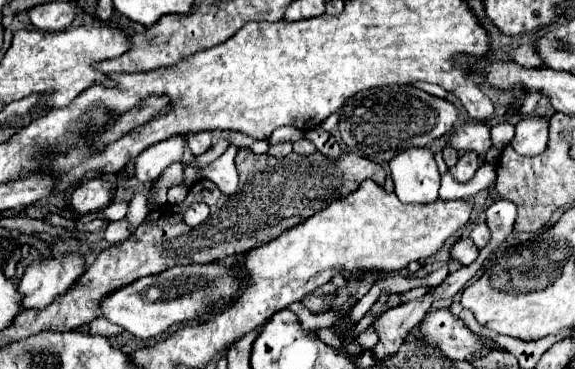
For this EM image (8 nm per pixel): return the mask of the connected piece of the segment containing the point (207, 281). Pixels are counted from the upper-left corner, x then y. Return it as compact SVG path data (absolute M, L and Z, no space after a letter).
M218 263L172 267L164 273L142 277L130 285L108 293L102 299L100 309L102 317L110 323L124 327L128 333L140 339L148 339L160 335L178 321L190 321L202 313L224 307L226 303L230 303L230 299L234 299L234 295L238 295L238 287L238 273Z

